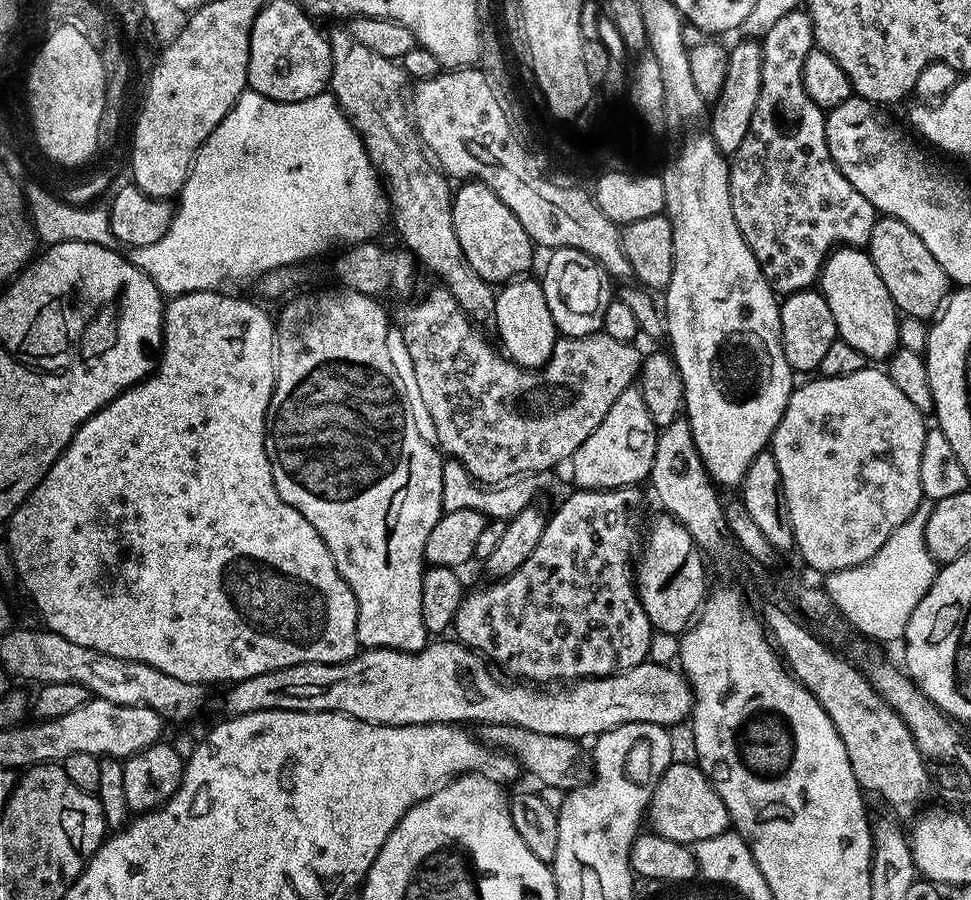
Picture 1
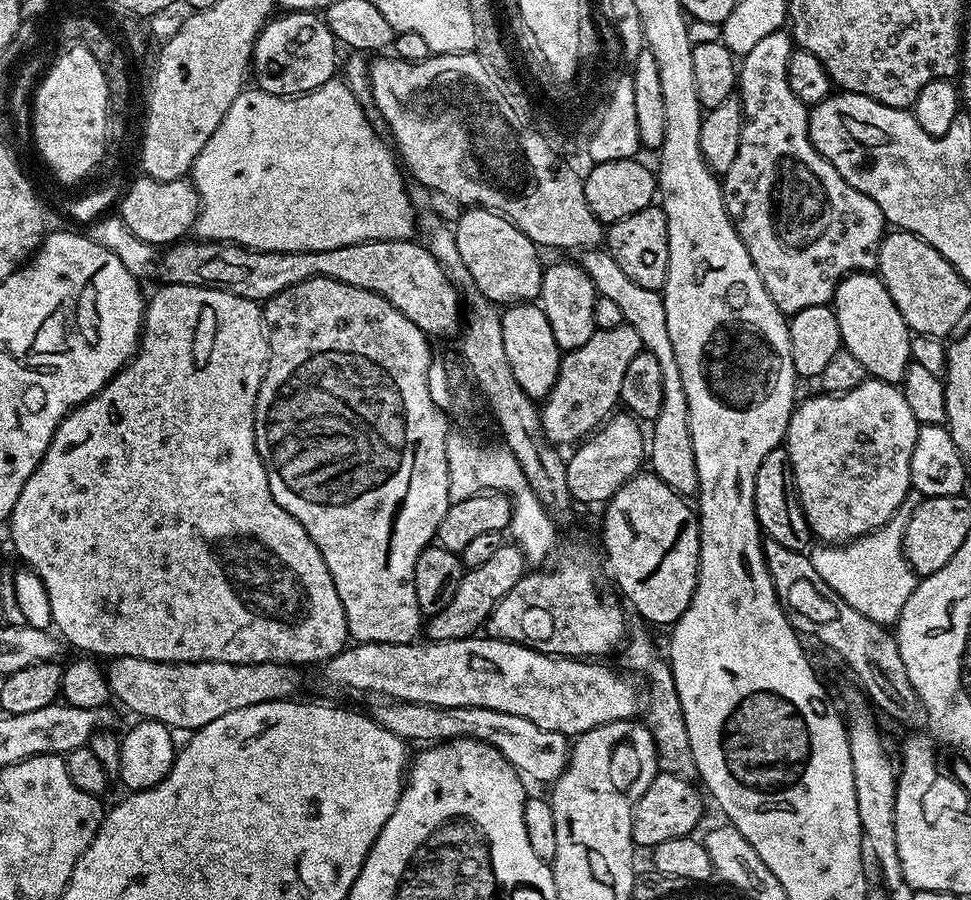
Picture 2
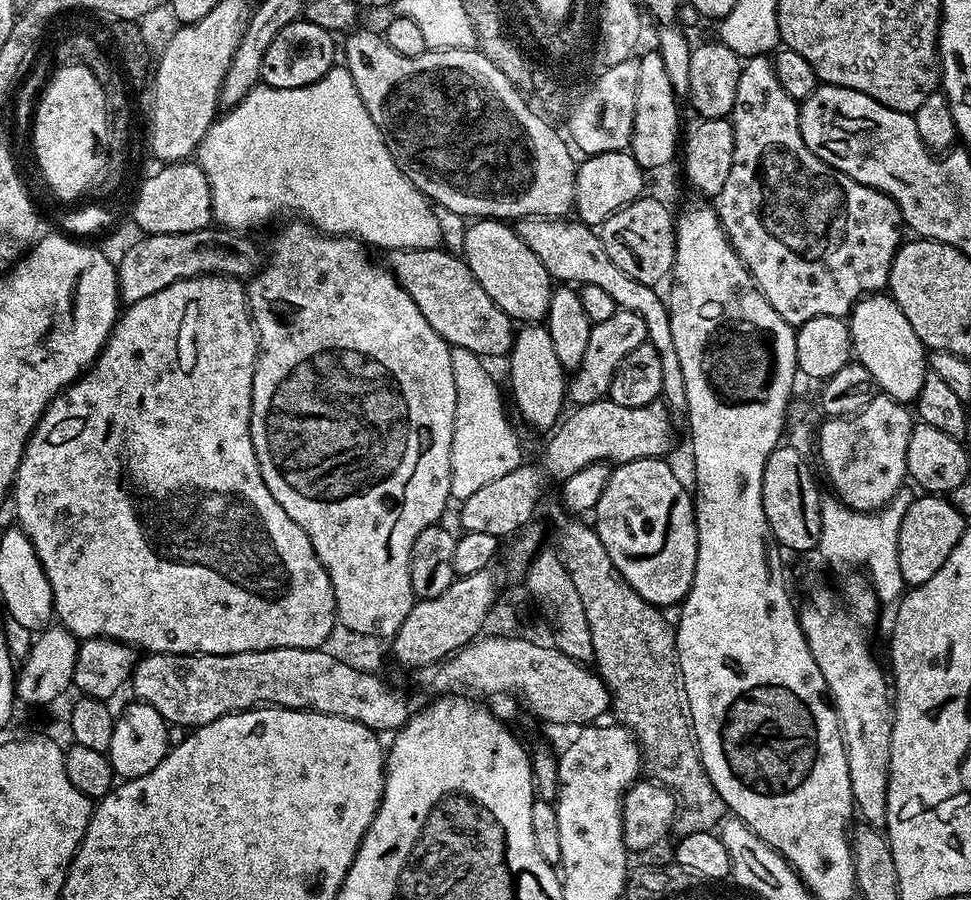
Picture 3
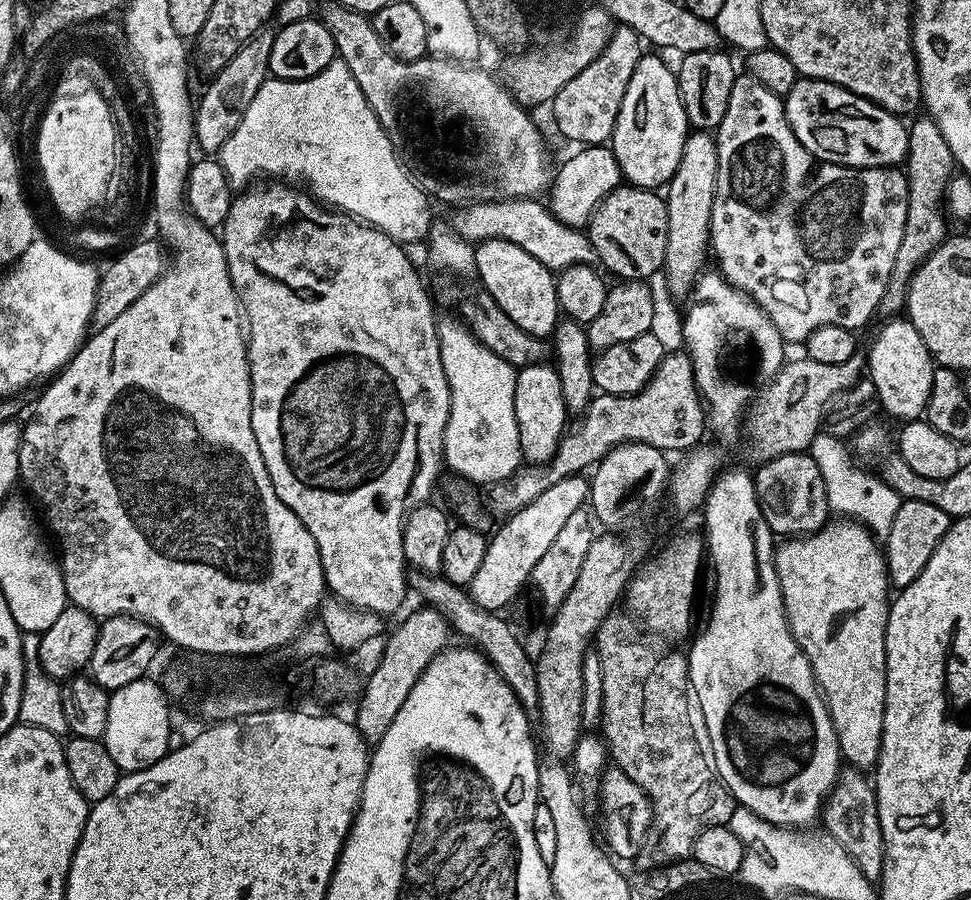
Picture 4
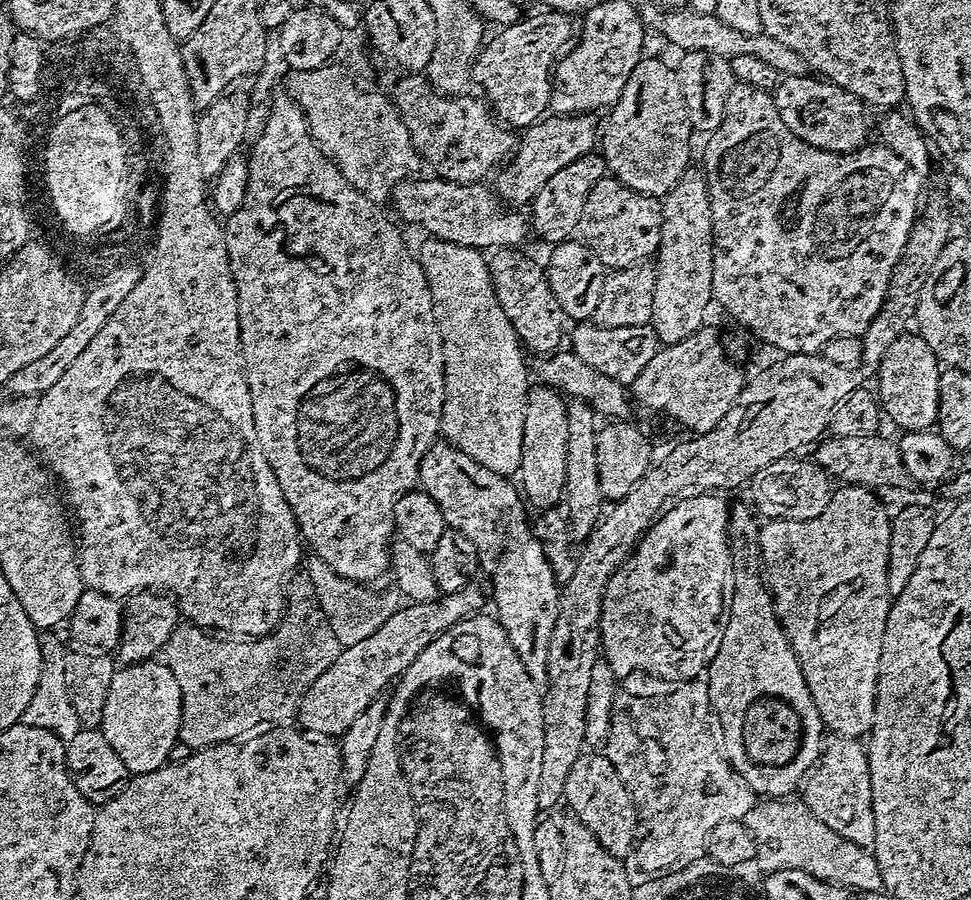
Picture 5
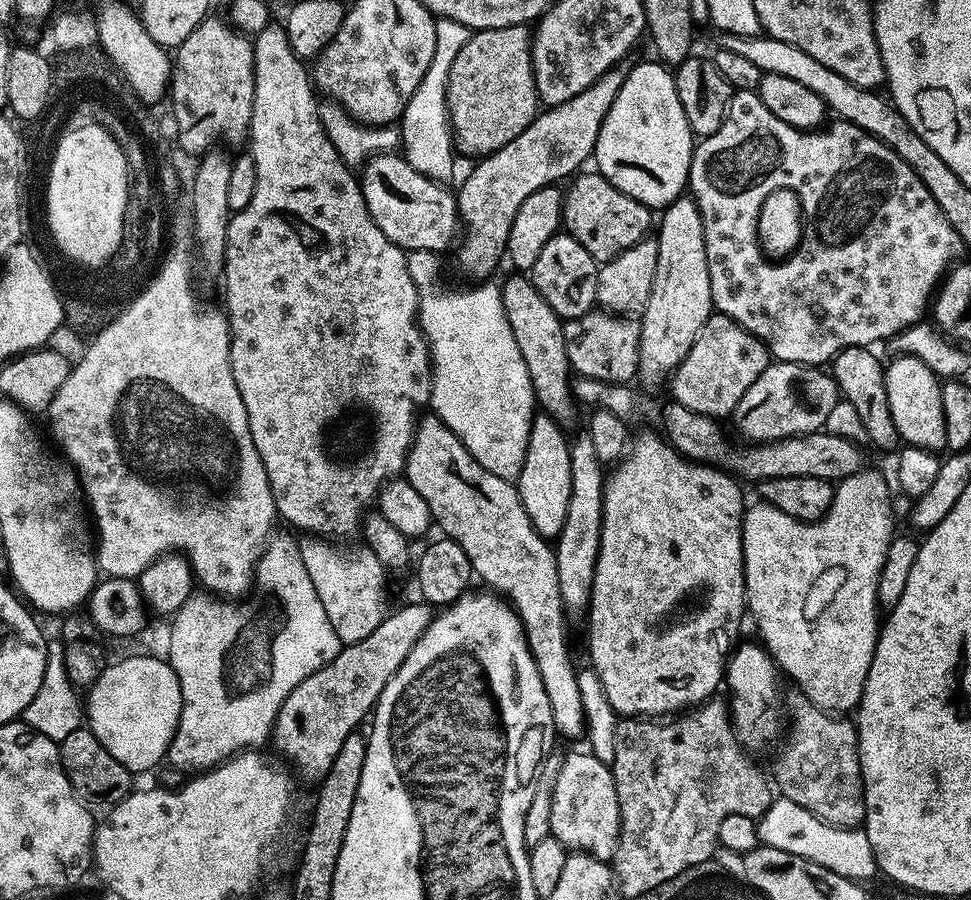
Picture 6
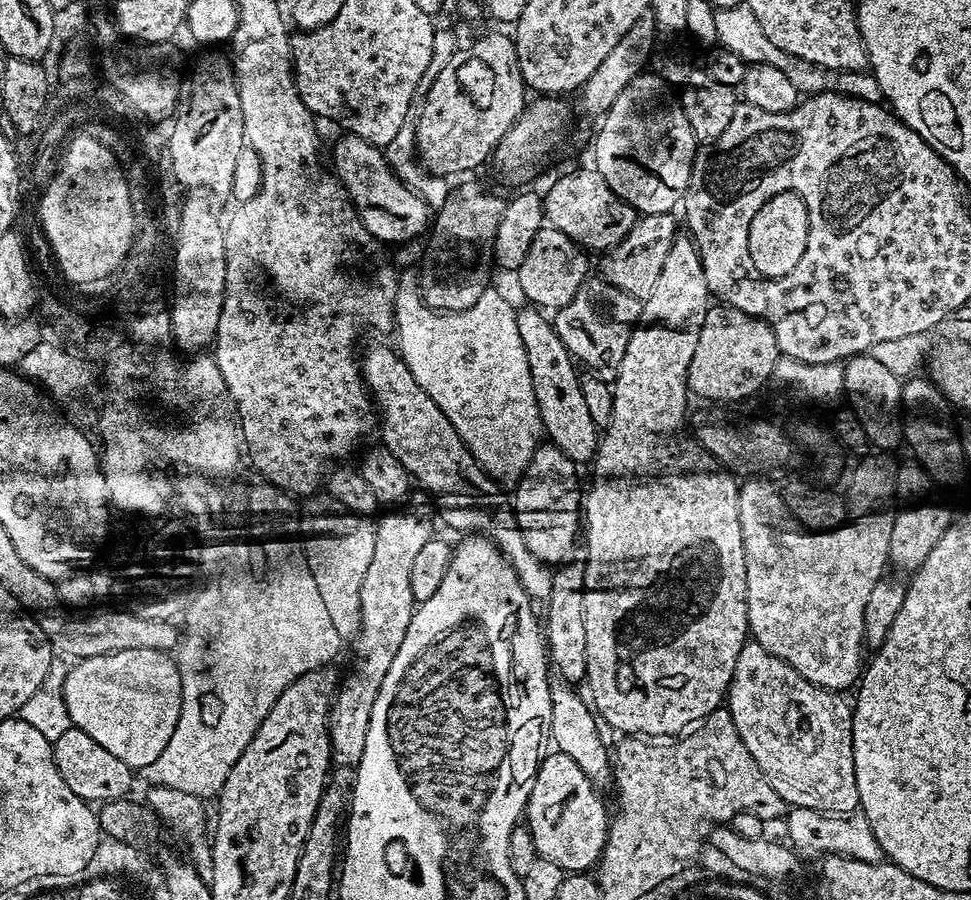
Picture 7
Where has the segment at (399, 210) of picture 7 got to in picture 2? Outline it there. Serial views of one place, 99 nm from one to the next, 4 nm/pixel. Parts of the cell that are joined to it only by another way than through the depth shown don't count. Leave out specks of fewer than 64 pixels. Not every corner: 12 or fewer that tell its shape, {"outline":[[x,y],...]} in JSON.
{"outline":[[603,247],[578,263],[638,330],[662,370],[650,468],[691,497],[698,489],[690,402],[664,297],[638,286]]}

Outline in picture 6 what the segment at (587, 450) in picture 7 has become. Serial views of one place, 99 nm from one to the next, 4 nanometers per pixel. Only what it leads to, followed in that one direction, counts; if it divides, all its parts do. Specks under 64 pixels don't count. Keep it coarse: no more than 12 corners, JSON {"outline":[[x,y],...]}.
{"outline":[[527,275],[499,285],[543,415],[575,418],[564,320]]}

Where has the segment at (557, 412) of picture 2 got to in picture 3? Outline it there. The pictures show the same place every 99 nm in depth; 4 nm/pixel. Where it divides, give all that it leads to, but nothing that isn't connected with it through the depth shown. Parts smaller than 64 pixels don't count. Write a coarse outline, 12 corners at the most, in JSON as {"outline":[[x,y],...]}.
{"outline":[[617,308],[592,324],[567,381],[576,406],[605,399],[622,358],[647,338],[638,314]]}

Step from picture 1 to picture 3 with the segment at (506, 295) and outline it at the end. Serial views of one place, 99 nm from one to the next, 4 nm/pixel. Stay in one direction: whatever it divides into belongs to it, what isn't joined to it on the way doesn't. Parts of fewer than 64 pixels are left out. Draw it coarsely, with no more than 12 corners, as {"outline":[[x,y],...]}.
{"outline":[[547,327],[515,333],[508,376],[520,416],[555,429],[566,371]]}

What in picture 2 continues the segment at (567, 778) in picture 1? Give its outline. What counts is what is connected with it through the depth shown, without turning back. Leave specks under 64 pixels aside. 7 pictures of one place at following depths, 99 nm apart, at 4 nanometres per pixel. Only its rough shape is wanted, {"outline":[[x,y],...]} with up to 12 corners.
{"outline":[[389,699],[372,719],[405,742],[469,736],[521,777],[555,782],[569,737],[486,706]]}

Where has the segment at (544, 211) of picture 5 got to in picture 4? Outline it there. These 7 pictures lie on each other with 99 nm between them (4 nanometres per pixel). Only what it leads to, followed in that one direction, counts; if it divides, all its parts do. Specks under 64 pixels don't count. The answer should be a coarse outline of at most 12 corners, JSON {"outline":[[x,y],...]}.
{"outline":[[584,146],[559,165],[552,213],[587,229],[621,187],[608,146]]}

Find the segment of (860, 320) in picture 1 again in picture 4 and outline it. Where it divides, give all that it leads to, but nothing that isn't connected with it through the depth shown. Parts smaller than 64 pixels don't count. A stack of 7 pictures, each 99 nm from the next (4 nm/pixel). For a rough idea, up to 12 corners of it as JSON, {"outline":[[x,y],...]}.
{"outline":[[904,318],[866,351],[876,398],[900,422],[928,411],[937,365]]}

